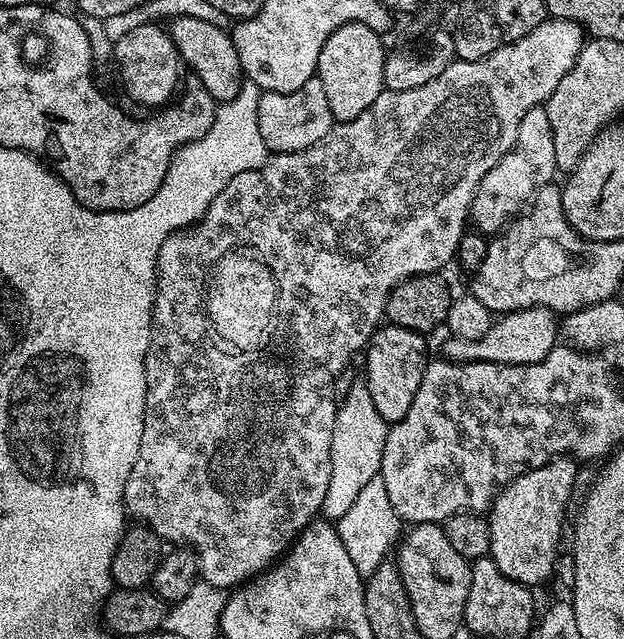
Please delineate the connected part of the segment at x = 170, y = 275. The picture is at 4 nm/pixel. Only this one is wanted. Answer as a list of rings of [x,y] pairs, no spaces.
[[[546,18],[531,30],[531,34],[495,50],[487,58],[454,59],[453,64],[447,66],[439,78],[431,78],[427,86],[415,86],[415,90],[402,92],[383,91],[359,118],[334,123],[327,138],[315,146],[302,152],[270,155],[260,168],[231,178],[213,199],[202,220],[184,234],[165,239],[157,259],[160,276],[153,303],[153,337],[145,359],[147,398],[143,438],[139,442],[135,466],[131,466],[131,474],[124,480],[124,505],[134,521],[152,528],[162,541],[169,543],[170,540],[173,546],[188,546],[197,558],[197,570],[204,583],[233,590],[252,580],[282,559],[297,535],[320,513],[331,482],[331,434],[335,430],[338,405],[331,395],[333,383],[346,371],[349,359],[357,351],[358,355],[377,331],[393,287],[415,276],[440,273],[441,267],[456,257],[479,182],[511,150],[523,114],[542,107],[555,86],[563,82],[563,74],[575,66],[575,58],[586,40],[586,33],[575,22]]]

